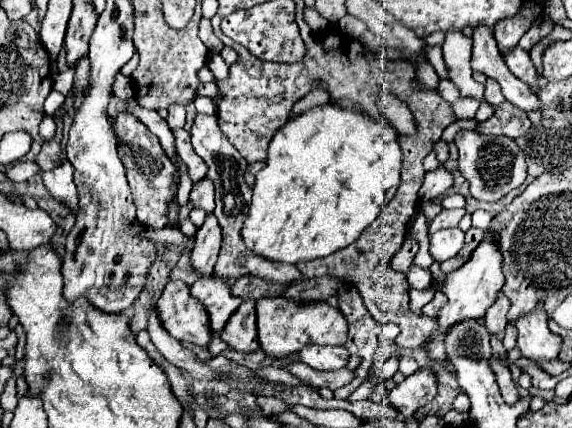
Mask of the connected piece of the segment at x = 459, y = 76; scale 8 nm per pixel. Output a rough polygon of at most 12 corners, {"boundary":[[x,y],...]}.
{"boundary":[[447,32],[443,58],[461,96],[482,101],[484,85],[474,81],[472,42]]}

